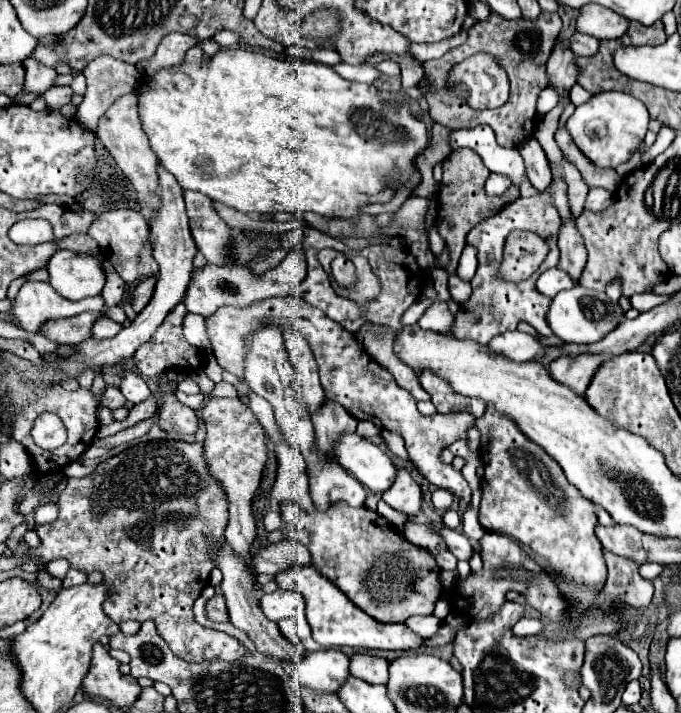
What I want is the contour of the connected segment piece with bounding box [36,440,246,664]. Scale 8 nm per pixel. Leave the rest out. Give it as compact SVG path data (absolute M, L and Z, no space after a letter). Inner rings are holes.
M154 440L146 444L136 444L96 466L96 470L84 478L68 478L64 492L58 498L60 514L54 522L38 526L36 532L42 540L36 554L50 562L54 558L66 558L72 568L90 574L102 572L104 584L108 588L108 598L104 602L106 616L120 624L126 620L154 620L160 636L170 646L170 650L186 662L222 660L236 662L246 654L246 648L234 636L218 630L200 626L194 620L192 604L200 596L214 568L206 550L206 536L224 538L224 528L228 522L228 504L222 488L210 480L210 474L202 460L202 444L174 442L174 440ZM166 490L182 490L182 494L166 496Z

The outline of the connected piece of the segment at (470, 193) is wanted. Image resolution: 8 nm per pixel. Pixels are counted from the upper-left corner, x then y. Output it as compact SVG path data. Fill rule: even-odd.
M462 148L452 152L444 162L444 178L442 184L438 188L438 220L436 220L436 228L440 232L440 236L446 240L446 246L450 248L450 264L448 264L448 272L456 270L458 258L462 254L462 248L466 244L466 236L468 232L478 226L482 220L490 218L492 214L496 214L498 210L502 210L506 206L508 200L512 198L488 198L484 192L484 182L490 176L490 170L484 166L482 158L472 150L472 148Z

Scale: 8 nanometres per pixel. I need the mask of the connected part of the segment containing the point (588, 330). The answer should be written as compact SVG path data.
M574 286L574 290L564 290L552 298L546 314L546 322L552 332L570 344L592 344L602 340L610 330L614 330L624 320L624 312L618 304L610 304L604 292L596 292L584 286Z

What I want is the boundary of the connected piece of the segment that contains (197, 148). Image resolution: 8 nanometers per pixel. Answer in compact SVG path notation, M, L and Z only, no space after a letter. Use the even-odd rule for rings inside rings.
M194 46L186 52L184 60L176 66L164 68L148 78L148 86L142 88L138 94L138 114L142 128L146 136L150 138L150 148L162 162L162 166L172 172L178 180L178 184L184 190L196 190L206 194L210 200L218 200L222 204L228 204L240 212L258 212L258 214L276 214L276 212L292 212L292 214L304 214L304 212L316 212L326 218L342 218L342 220L354 220L358 218L356 208L366 202L388 202L394 192L394 182L408 178L408 174L416 168L416 156L422 152L428 144L428 130L426 126L416 120L408 104L400 94L378 90L372 84L358 84L344 80L338 76L332 66L312 62L312 60L298 60L292 58L292 62L270 58L262 52L248 50L244 46L238 48L222 48L214 56L204 56L200 46Z

